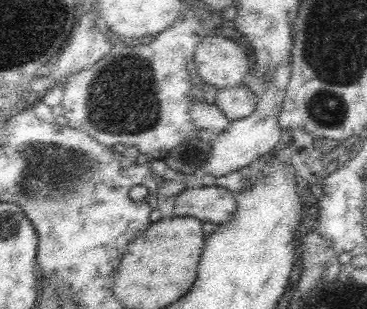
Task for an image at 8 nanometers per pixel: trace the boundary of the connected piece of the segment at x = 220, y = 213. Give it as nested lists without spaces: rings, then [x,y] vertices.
[[[221,186],[184,188],[174,198],[174,217],[195,217],[202,223],[223,225],[237,211],[235,193]]]

